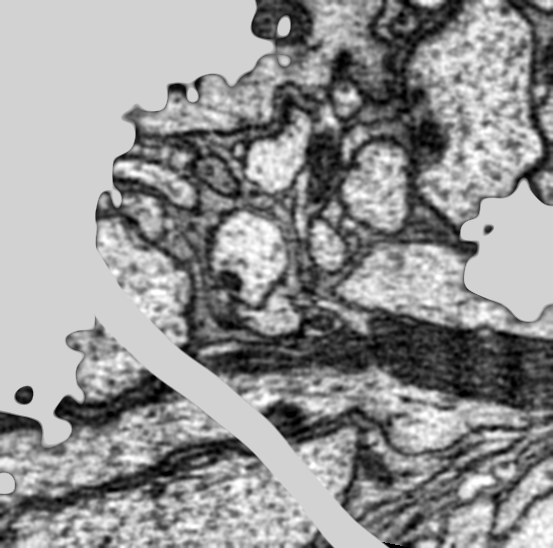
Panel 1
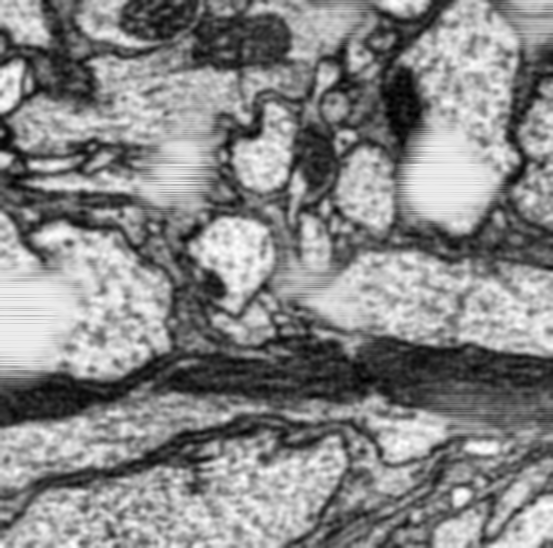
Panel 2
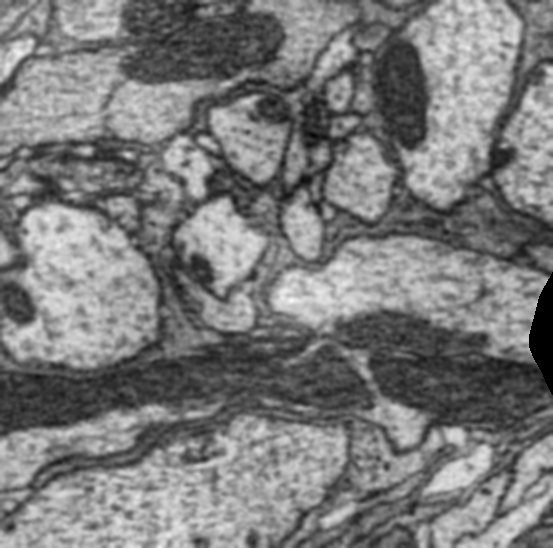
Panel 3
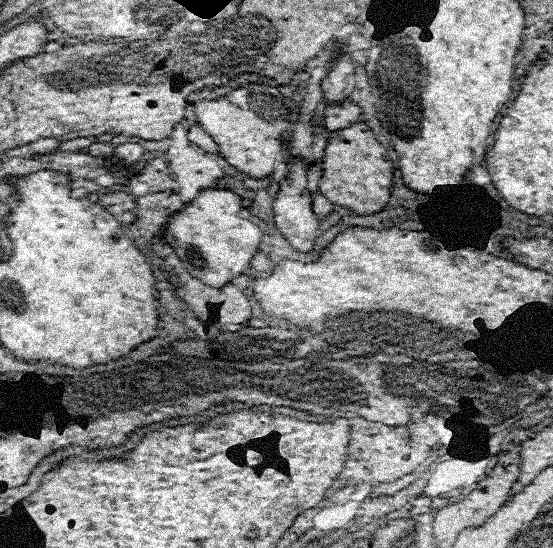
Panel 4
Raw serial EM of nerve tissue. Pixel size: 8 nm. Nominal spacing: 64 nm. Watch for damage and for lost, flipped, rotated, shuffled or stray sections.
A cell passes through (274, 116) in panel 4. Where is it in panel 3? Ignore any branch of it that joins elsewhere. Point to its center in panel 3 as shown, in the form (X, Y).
(254, 129)

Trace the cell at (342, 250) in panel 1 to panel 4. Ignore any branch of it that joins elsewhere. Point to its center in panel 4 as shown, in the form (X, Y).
(295, 221)

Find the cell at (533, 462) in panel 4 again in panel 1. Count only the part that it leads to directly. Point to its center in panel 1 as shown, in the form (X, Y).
(542, 477)

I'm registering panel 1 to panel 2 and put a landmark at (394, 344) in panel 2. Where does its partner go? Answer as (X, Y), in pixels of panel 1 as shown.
(413, 325)

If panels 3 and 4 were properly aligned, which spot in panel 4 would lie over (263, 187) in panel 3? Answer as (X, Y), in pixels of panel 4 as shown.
(263, 187)

